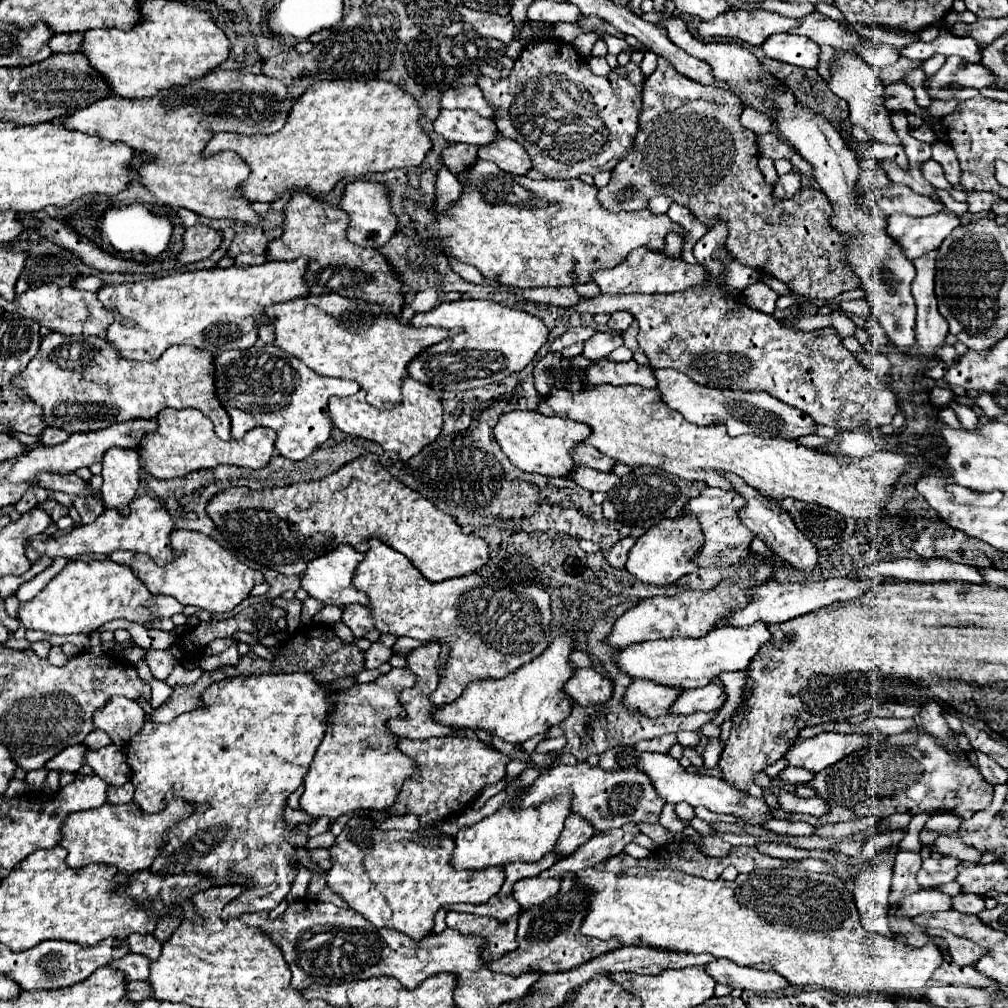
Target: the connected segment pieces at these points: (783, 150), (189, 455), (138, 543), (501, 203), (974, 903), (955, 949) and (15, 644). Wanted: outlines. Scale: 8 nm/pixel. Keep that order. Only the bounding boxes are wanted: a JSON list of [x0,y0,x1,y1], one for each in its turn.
[[758,132,814,178],[138,408,276,480],[28,496,174,566],[404,160,684,288],[950,894,984,914],[928,930,984,964],[4,628,30,650]]

